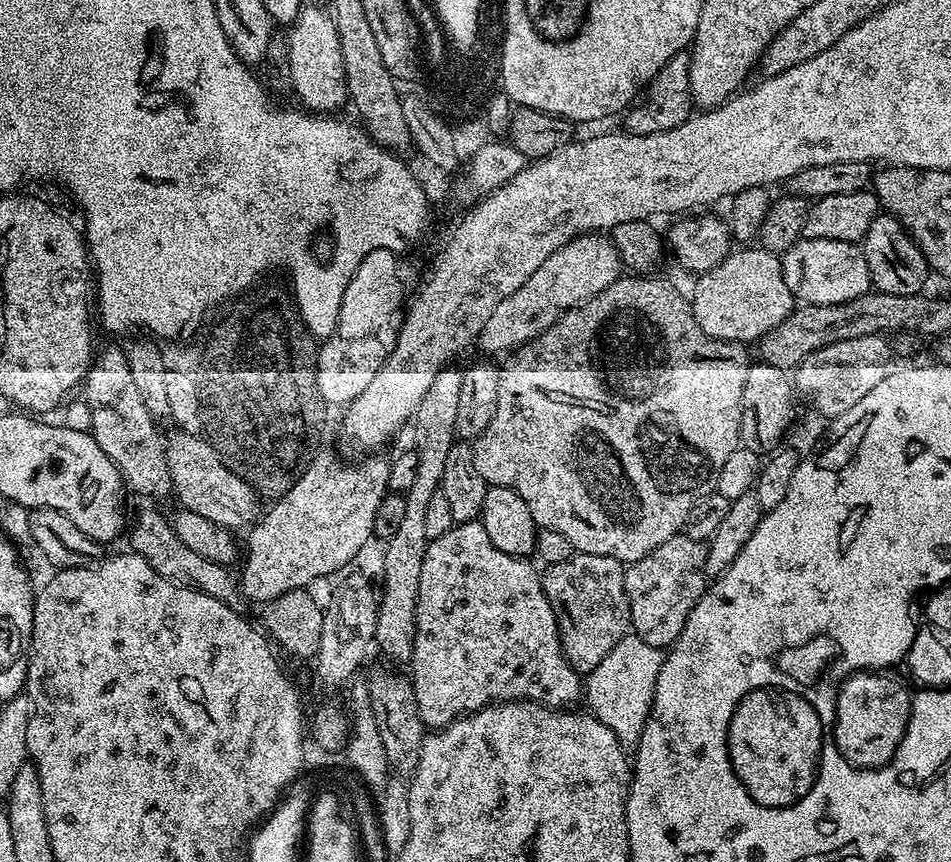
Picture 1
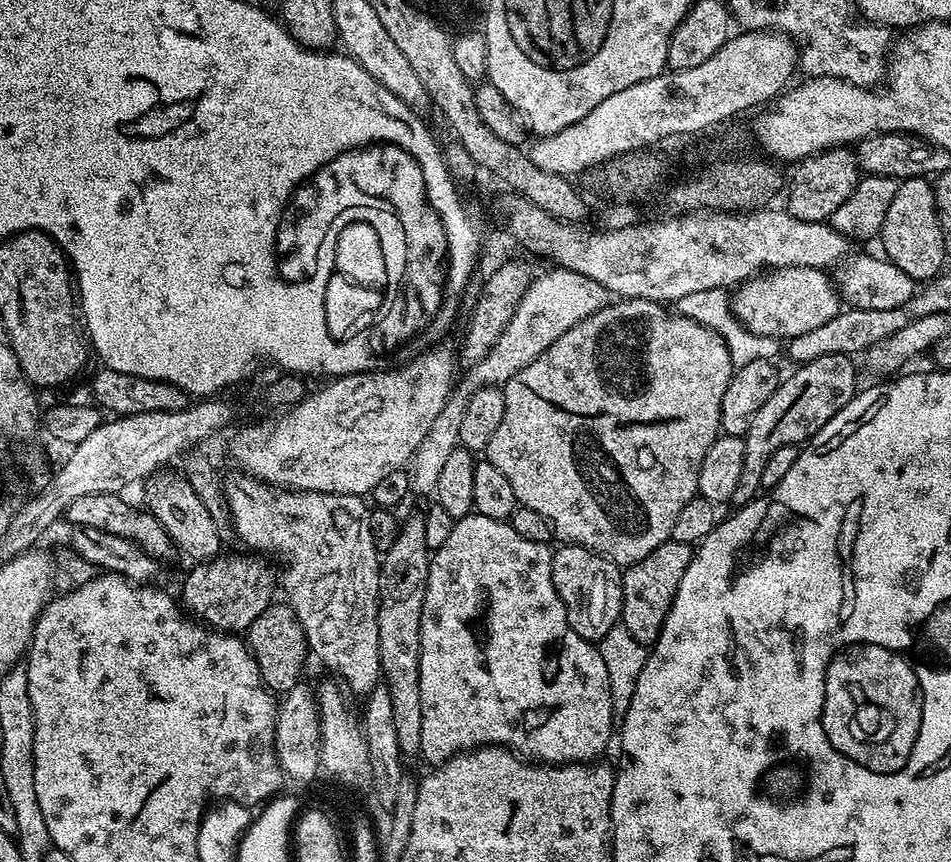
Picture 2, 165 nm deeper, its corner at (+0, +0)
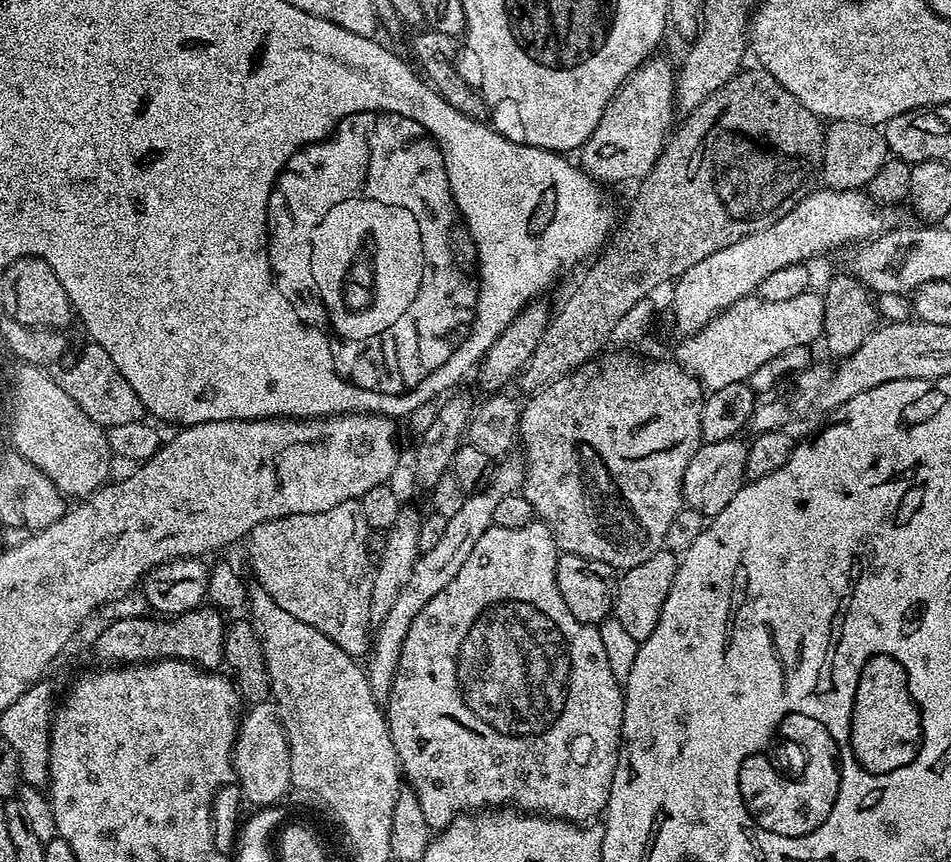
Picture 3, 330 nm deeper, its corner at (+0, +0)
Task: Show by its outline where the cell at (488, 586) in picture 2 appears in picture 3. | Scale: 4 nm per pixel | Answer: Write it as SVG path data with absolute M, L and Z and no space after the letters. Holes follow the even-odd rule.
M531 522L519 526L518 529L491 526L478 538L474 550L470 551L469 558L454 580L434 595L410 624L405 641L401 644L401 658L398 659L396 676L386 701L386 715L390 738L400 759L403 779L416 792L422 813L432 830L447 828L461 814L468 814L473 810L492 810L497 806L511 805L524 814L566 820L577 826L595 821L592 819L596 815L599 817L607 809L614 770L622 755L624 689L621 681L614 678L614 670L610 670L610 661L606 658L606 649L602 647L599 627L578 622L578 618L570 614L566 601L562 599L556 577L557 555L556 538L544 524Z

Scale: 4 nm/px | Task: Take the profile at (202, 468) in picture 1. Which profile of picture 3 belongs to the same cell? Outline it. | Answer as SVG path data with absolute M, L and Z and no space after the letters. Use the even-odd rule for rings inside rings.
M347 500L318 514L292 514L277 520L266 520L253 528L247 541L248 556L252 559L252 570L256 574L255 583L261 584L266 594L270 594L270 598L274 598L274 602L286 610L286 614L294 614L294 618L326 634L326 638L346 650L346 654L357 658L367 657L370 652L370 633L374 628L370 614L373 573L370 571L370 560L368 564L369 535L366 514L362 514L359 500Z

